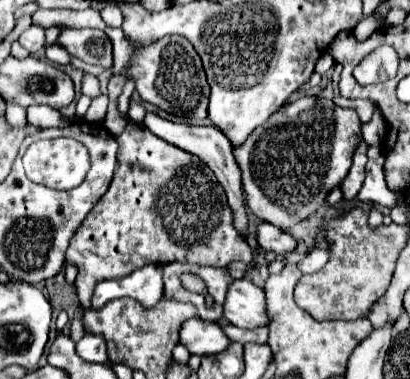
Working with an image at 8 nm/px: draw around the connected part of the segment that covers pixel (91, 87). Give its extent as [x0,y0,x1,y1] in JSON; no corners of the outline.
[82,74,102,98]

